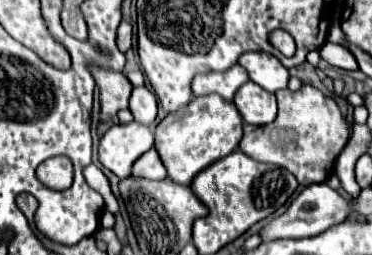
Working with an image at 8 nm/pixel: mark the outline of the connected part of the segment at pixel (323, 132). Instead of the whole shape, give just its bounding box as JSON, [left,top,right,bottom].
[239,85,349,185]

